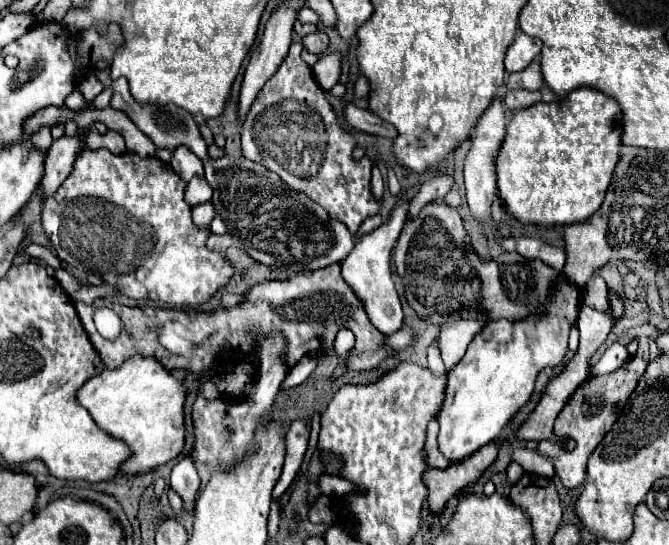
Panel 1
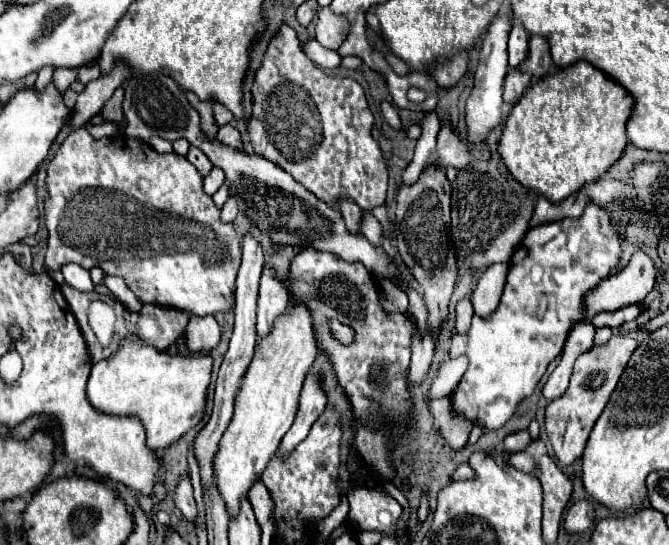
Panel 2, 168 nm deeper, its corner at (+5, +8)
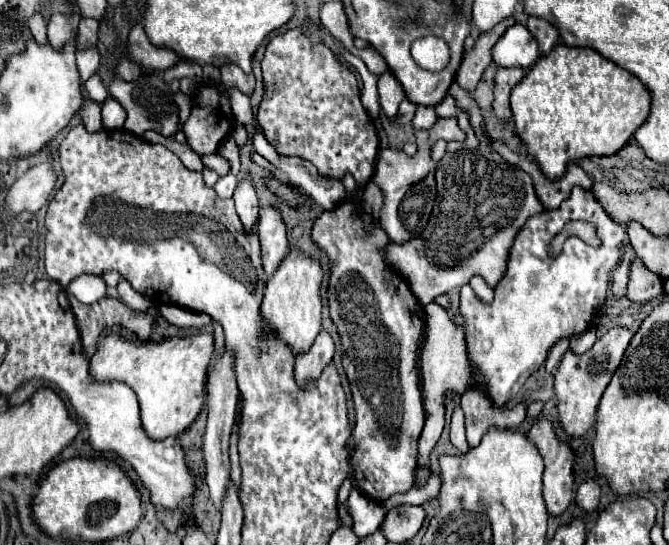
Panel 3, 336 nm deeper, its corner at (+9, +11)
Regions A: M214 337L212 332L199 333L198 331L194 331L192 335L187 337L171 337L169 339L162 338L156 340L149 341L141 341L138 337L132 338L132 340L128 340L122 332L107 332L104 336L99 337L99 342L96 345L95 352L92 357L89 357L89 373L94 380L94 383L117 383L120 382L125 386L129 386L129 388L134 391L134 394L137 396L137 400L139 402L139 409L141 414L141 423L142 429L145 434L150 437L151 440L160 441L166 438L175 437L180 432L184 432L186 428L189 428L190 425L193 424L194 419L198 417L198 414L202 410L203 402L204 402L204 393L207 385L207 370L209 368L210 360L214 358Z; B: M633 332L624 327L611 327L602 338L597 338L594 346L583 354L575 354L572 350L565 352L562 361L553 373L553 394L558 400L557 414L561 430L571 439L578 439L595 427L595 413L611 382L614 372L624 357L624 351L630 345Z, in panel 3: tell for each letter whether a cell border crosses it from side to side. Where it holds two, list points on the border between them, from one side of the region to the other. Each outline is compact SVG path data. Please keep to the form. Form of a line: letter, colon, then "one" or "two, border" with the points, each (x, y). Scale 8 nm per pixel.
A: one
B: one

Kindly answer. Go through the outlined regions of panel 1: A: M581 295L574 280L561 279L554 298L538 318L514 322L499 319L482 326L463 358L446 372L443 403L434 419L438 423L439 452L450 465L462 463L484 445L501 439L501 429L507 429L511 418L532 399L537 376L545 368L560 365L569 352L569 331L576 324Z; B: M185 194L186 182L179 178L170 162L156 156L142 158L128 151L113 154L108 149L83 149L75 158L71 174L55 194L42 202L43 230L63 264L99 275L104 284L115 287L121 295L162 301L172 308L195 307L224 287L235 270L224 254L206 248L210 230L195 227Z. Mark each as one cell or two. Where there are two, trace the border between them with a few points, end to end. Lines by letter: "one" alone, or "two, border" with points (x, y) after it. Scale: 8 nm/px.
A: one
B: one

